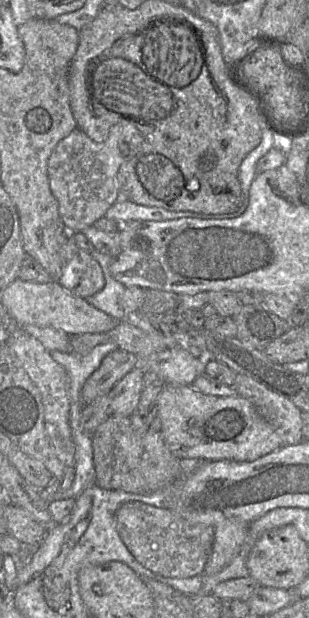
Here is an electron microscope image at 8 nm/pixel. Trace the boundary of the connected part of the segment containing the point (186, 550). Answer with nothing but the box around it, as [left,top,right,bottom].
[115,502,214,578]

